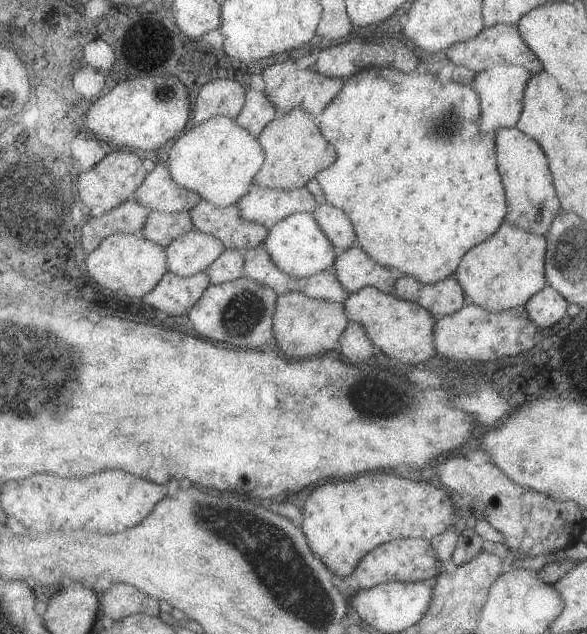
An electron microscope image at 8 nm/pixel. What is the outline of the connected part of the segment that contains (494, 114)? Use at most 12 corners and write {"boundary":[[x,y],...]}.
{"boundary":[[512,65],[501,76],[476,72],[487,128],[519,118],[529,72]]}

